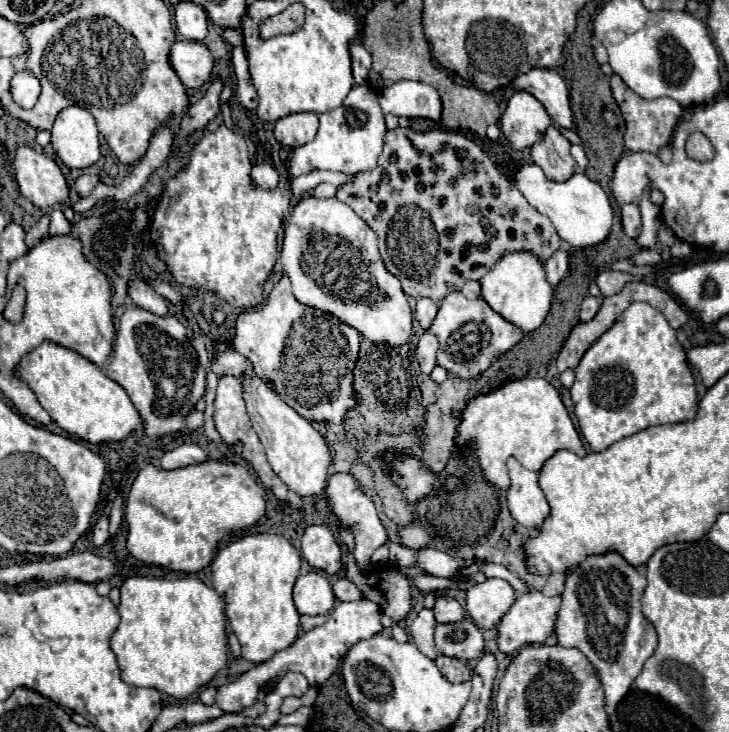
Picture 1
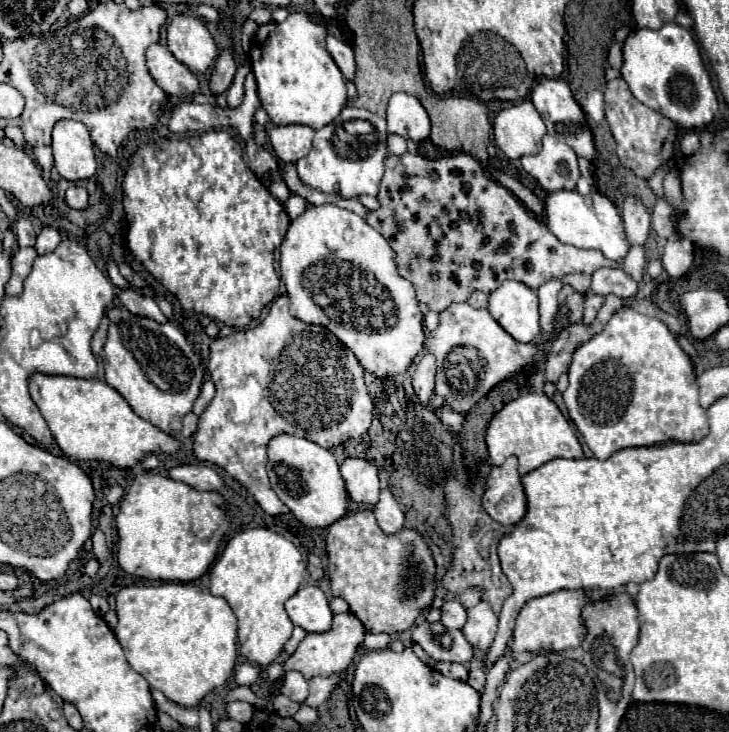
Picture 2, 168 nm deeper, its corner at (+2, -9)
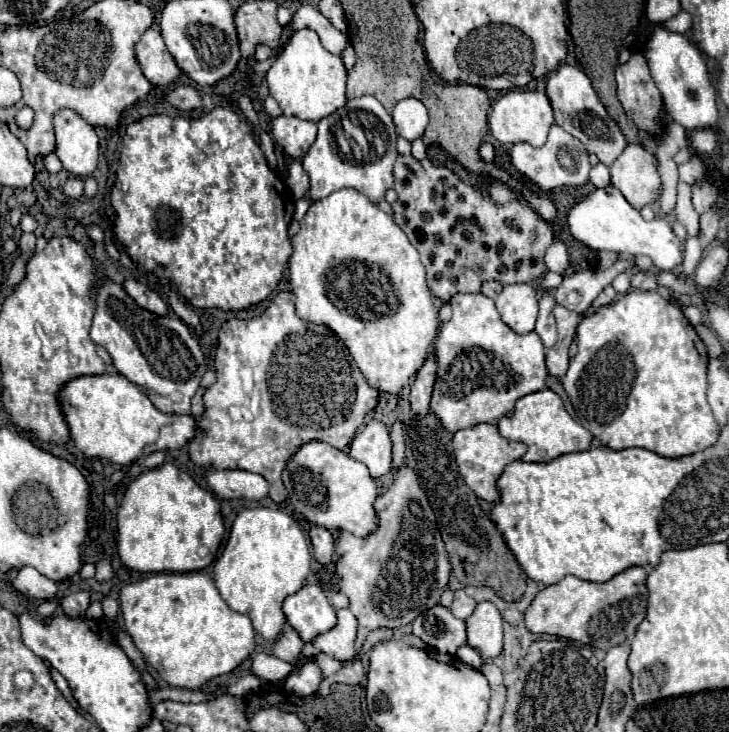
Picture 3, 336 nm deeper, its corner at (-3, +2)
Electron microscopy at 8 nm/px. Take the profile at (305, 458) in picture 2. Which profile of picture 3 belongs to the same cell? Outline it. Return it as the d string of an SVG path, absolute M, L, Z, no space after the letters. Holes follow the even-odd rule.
M307 442L299 448L299 452L295 452L291 462L283 470L283 482L289 492L291 504L309 522L331 532L345 530L359 538L367 538L377 530L377 482L371 478L365 464L349 458L345 452L335 450L325 442Z

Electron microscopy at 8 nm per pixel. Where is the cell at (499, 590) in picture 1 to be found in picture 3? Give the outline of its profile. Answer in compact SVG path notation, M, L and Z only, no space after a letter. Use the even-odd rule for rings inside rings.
M491 602L477 604L467 620L467 644L483 658L497 658L503 652L503 620Z

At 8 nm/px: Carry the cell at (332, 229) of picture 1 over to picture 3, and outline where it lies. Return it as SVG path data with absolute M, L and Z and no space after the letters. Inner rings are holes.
M337 190L331 196L327 196L327 198L319 200L319 202L313 202L309 206L305 218L301 220L301 230L293 236L291 242L293 242L293 254L289 258L289 284L291 284L291 292L295 294L297 316L301 320L305 320L305 322L323 324L329 330L333 330L345 342L349 354L353 356L353 360L359 366L359 370L365 376L365 380L375 390L397 394L419 372L419 368L423 366L423 362L425 362L425 358L427 358L427 354L429 354L429 350L431 350L431 346L435 342L437 328L439 328L439 318L437 318L437 312L435 312L435 306L433 306L433 300L431 300L431 290L429 290L429 286L425 282L425 266L421 264L419 252L415 250L415 246L409 242L405 232L395 224L395 220L389 214L381 212L367 196L363 196L357 190Z

